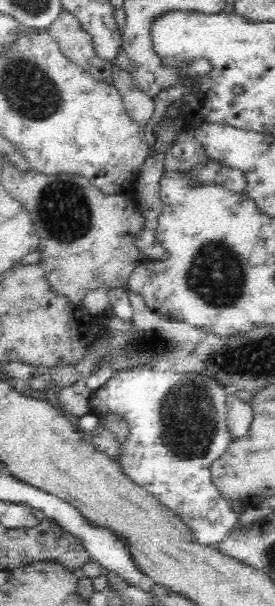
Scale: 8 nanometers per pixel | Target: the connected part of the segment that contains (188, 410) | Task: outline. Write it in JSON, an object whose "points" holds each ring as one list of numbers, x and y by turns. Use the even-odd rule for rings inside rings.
{"points":[[135,369,117,373,103,383,89,397,89,407,95,415,113,412,122,415,129,427,129,435,119,444,115,460,121,472,135,484,145,489,169,511,172,511,192,531,192,538,199,544,215,546,224,535,240,523,241,513,231,508,211,482,209,467,228,451,233,441,227,424,227,393,212,379,194,373,162,373,152,369]]}

